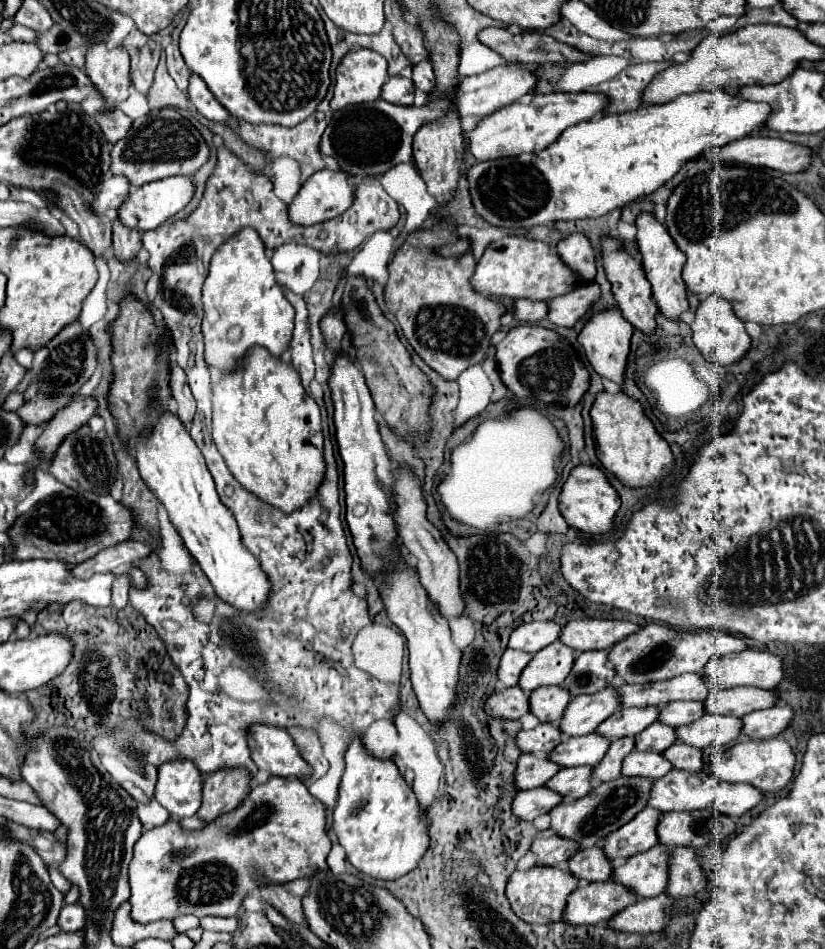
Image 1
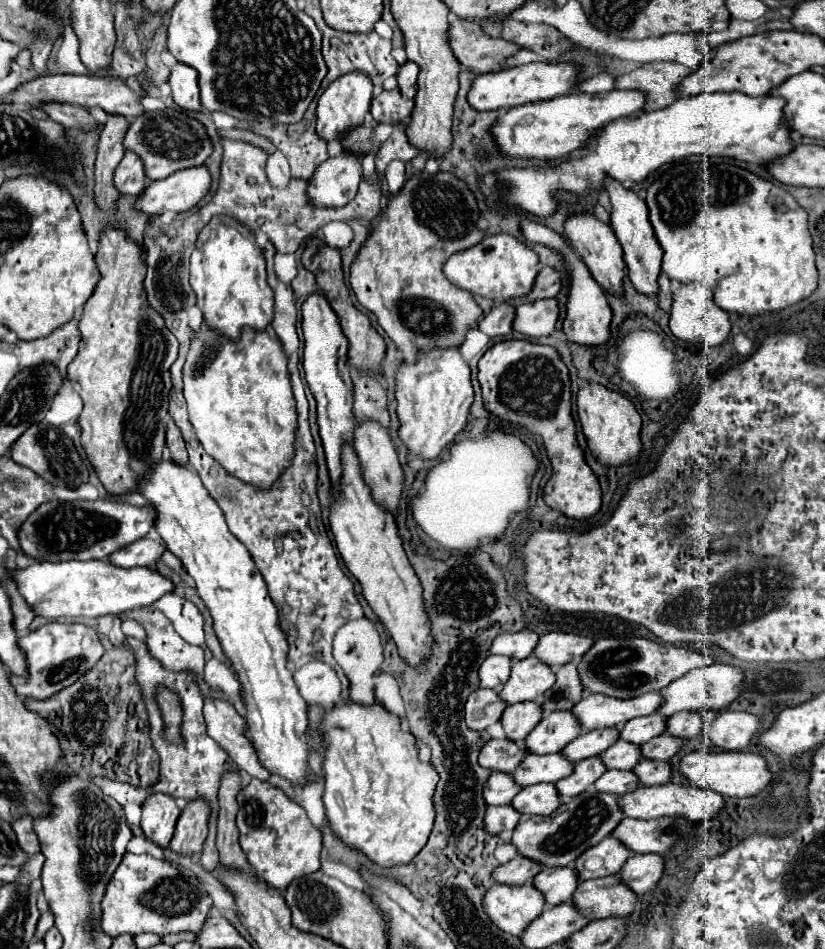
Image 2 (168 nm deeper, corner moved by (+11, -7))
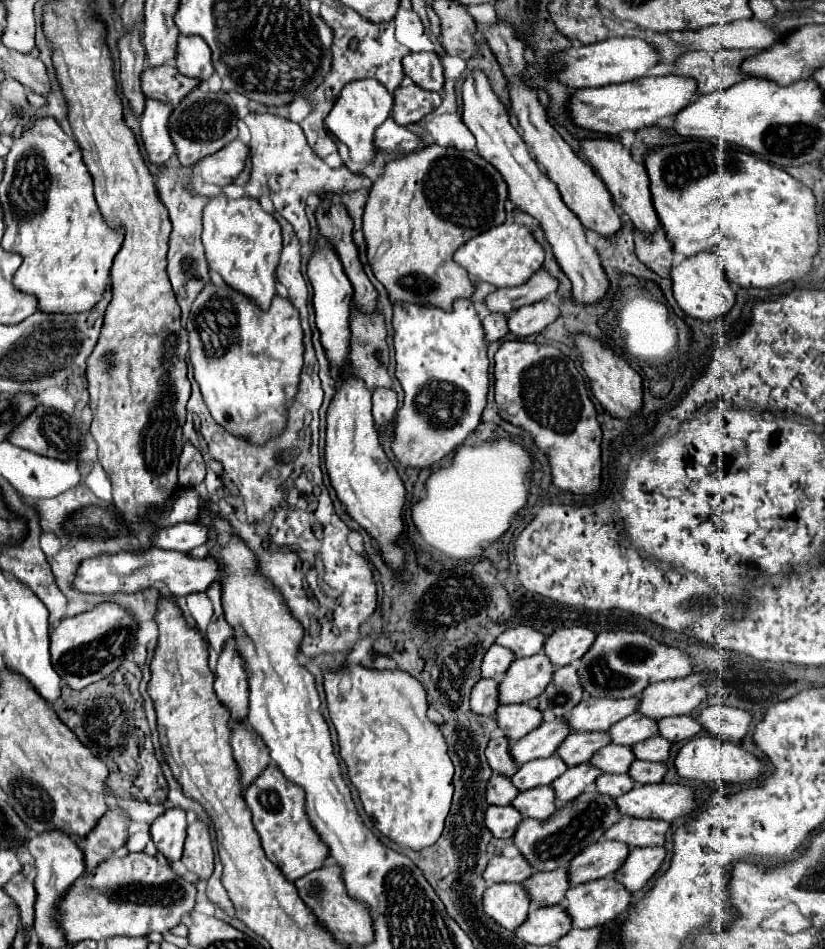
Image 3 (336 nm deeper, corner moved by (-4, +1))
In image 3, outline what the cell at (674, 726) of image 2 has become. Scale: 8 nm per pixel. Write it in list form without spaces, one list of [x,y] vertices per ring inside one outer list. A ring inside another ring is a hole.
[[[677,715],[677,717],[665,717],[657,721],[659,735],[667,741],[685,741],[695,737],[703,727],[699,727],[699,721],[691,715]]]

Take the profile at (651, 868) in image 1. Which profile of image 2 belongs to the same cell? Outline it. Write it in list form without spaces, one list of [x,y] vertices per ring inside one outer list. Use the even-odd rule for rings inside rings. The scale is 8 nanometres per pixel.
[[[620,873],[582,881],[572,897],[576,907],[590,919],[630,915],[638,903],[638,895],[620,881]]]

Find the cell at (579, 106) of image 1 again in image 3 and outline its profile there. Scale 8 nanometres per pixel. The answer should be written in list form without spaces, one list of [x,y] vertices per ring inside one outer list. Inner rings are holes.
[[[683,75],[667,77],[643,77],[629,83],[605,85],[605,87],[587,87],[579,89],[571,97],[571,119],[583,129],[591,129],[606,136],[615,137],[631,148],[637,130],[653,127],[663,117],[673,117],[677,111],[685,109],[697,95],[695,79]]]

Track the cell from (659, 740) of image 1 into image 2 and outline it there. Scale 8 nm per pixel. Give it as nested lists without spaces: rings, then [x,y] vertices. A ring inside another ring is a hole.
[[[620,739],[600,757],[608,769],[634,769],[636,763],[642,759],[638,745],[628,745],[628,741]]]

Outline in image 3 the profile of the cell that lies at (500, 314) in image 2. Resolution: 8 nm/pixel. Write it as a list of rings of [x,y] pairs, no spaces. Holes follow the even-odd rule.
[[[491,313],[483,319],[483,329],[485,329],[487,341],[499,341],[509,333],[507,317],[503,313]]]

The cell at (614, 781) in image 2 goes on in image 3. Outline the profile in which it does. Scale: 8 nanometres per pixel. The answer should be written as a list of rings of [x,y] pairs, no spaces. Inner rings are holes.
[[[623,773],[623,775],[599,775],[595,779],[595,787],[599,789],[599,793],[605,793],[607,797],[613,797],[613,799],[631,791],[633,785],[635,783],[627,773]]]

